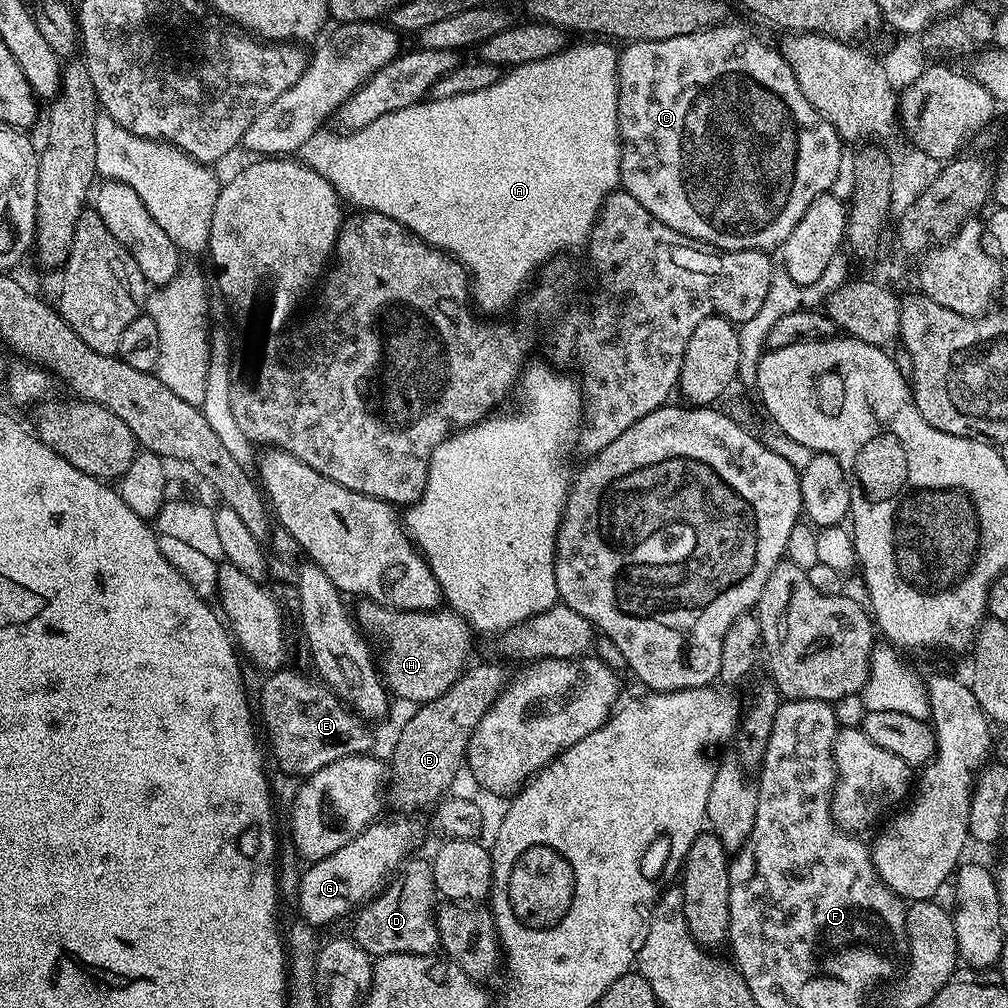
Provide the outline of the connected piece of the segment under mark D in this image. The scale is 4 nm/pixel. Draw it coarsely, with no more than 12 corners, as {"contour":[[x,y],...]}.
{"contour":[[405,861],[355,913],[369,957],[431,956],[440,948],[432,863]]}

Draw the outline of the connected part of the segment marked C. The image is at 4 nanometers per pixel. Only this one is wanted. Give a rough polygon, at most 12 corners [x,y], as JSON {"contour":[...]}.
{"contour":[[725,22],[619,53],[620,182],[779,249],[842,141]]}

